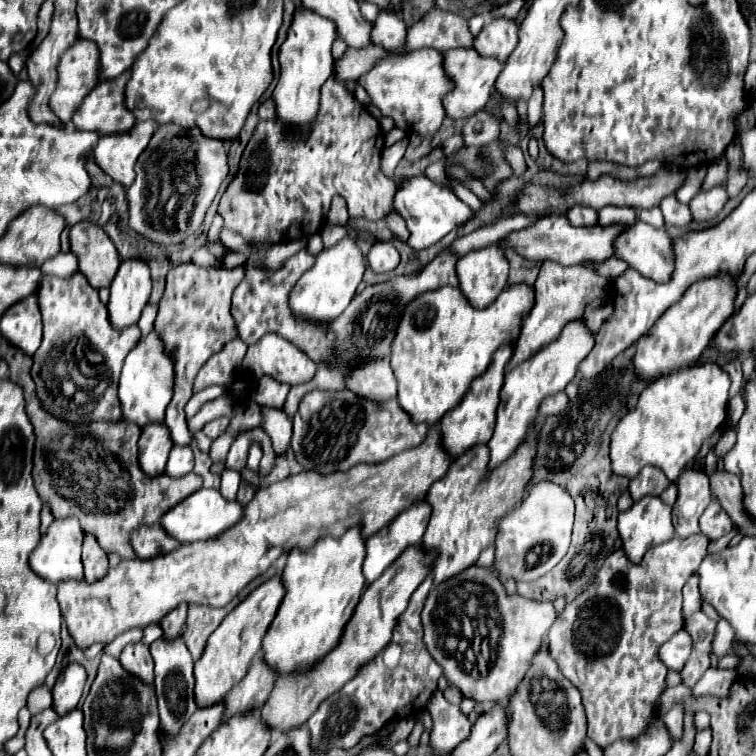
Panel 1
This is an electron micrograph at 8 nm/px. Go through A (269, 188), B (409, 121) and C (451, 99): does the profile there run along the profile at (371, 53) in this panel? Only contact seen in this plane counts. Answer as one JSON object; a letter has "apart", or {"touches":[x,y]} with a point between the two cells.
{"A":{"touches":[338,80]},"B":{"touches":[371,67]},"C":"apart"}

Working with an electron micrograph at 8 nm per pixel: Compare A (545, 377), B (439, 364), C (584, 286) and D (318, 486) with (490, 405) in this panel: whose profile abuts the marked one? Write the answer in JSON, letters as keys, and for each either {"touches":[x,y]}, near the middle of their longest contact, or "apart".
{"A":{"touches":[497,408]},"B":{"touches":[473,381]},"C":{"touches":[511,354]},"D":{"touches":[442,442]}}

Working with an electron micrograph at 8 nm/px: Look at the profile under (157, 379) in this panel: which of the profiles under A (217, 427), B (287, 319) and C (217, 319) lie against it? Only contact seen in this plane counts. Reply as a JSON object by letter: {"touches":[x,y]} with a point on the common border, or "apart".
{"A":"apart","B":"apart","C":{"touches":[173,370]}}

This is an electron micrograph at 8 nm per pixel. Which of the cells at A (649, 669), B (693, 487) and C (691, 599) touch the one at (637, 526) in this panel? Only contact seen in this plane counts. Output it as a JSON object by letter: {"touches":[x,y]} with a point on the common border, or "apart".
{"A":{"touches":[646,552]},"B":{"touches":[672,521]},"C":"apart"}

